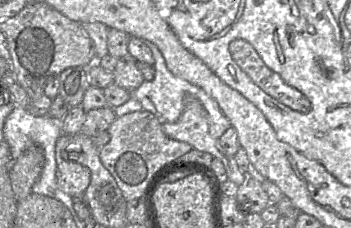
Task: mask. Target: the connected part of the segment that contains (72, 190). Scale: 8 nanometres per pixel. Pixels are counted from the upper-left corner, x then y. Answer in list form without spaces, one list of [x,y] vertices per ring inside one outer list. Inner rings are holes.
[[[62,134],[56,142],[56,180],[60,190],[74,197],[84,194],[90,183],[90,171],[79,163],[67,160],[65,148],[69,136],[71,135]]]

